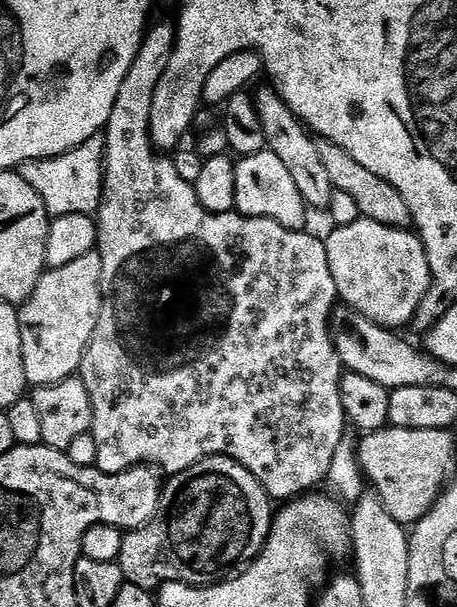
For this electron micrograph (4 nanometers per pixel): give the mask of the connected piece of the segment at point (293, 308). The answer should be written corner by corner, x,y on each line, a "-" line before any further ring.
151,34
152,42
140,45
136,62
130,64
122,88
118,88
118,100
114,100
114,112
104,135
104,187
100,206
94,215
96,219
96,250
102,262
100,281
100,311
94,336
82,356
78,376
90,392
92,405
92,429
90,431
98,448
95,467
104,474
120,474
132,467
147,464
159,468
165,475
184,473
196,462
210,456
226,456
238,460
262,485
273,500
295,500
327,479
334,452
346,432
346,415
340,399
342,367
336,345
332,342
330,323
332,311
338,305
334,276
330,276
330,260
326,256
325,239
315,238
304,230
287,230
269,218
246,218
235,212
231,214
210,214
200,206
196,187
178,176
175,161
168,156
154,153
150,136
150,104
154,104
154,88
166,72
168,34

